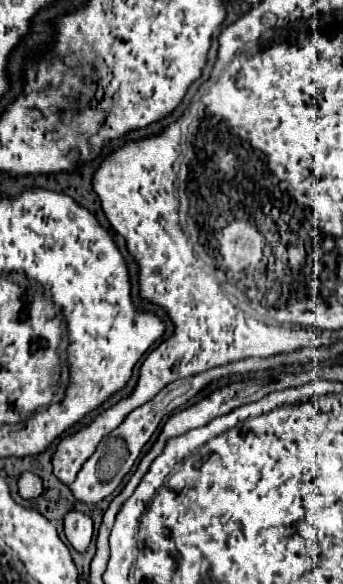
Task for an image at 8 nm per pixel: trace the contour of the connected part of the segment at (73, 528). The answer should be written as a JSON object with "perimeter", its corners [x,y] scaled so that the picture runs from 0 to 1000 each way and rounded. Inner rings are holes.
{"perimeter":[[[198,877],[187,887],[187,911],[198,928],[216,935],[216,942],[227,945],[251,945],[262,928],[268,928],[268,890],[239,880],[239,877]]]}

